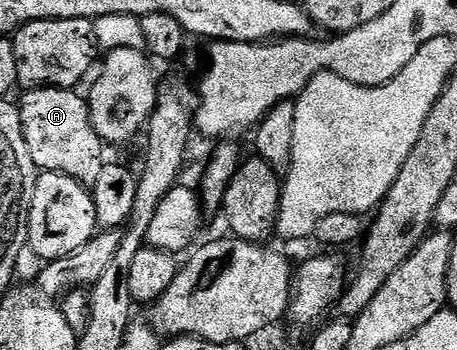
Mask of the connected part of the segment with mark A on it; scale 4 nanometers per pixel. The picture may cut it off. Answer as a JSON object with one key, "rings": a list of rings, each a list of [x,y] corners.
{"rings":[[[28,89],[17,101],[17,108],[25,143],[29,147],[29,155],[33,155],[36,170],[64,173],[91,187],[105,164],[105,142],[91,122],[88,98],[77,94],[75,89]]]}

